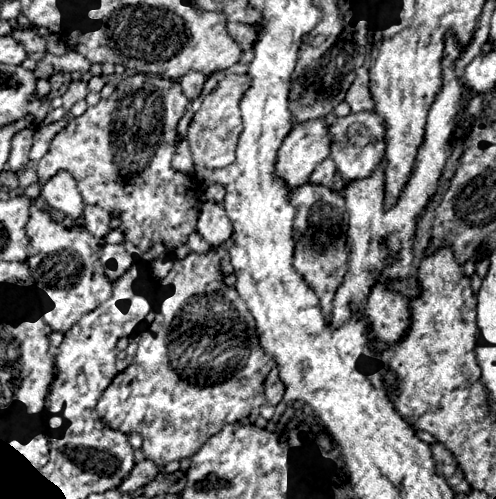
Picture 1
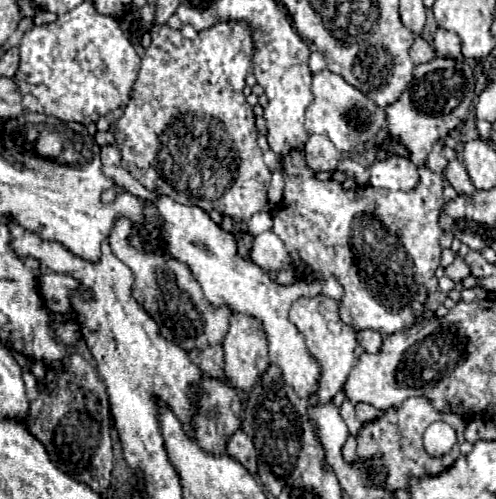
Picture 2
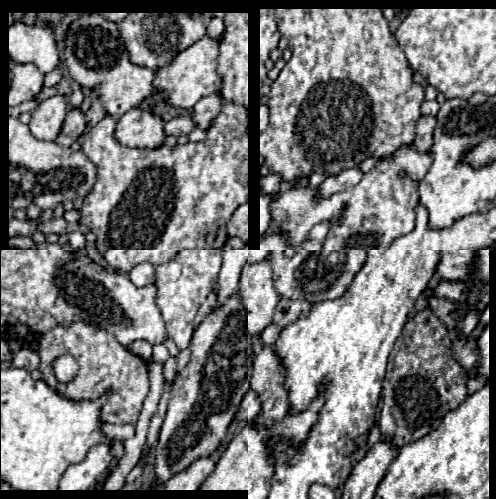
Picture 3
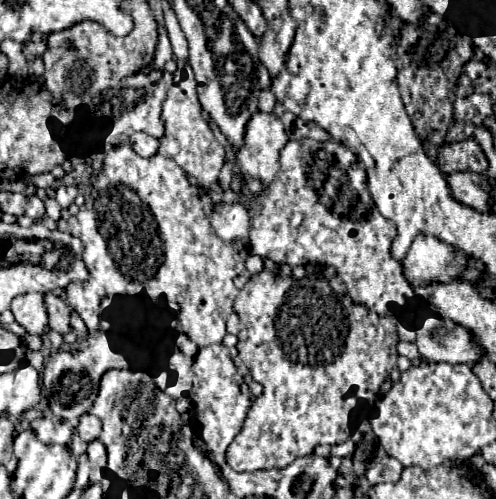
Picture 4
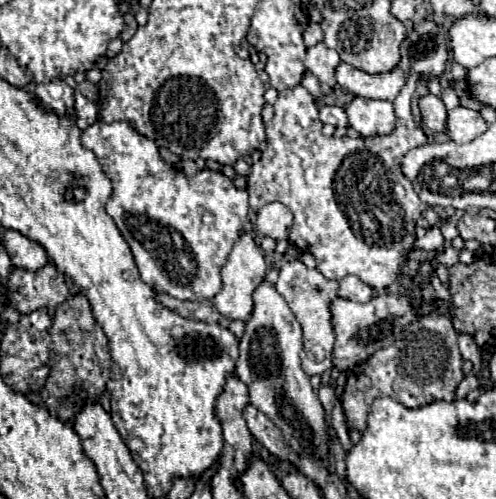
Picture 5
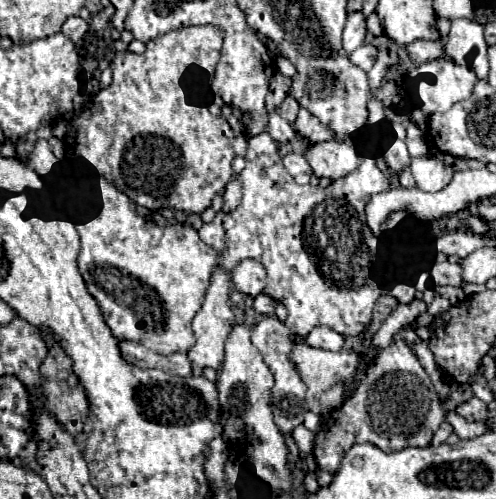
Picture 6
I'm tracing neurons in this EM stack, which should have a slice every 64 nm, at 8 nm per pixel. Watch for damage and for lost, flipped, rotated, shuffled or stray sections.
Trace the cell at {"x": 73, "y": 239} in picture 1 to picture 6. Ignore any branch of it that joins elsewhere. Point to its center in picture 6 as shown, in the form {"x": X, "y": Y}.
{"x": 289, "y": 110}

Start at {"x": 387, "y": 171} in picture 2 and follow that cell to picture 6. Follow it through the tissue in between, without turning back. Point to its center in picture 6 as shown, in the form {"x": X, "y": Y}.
{"x": 333, "y": 160}

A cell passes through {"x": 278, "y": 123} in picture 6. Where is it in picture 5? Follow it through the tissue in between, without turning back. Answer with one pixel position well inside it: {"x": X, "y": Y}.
{"x": 315, "y": 89}

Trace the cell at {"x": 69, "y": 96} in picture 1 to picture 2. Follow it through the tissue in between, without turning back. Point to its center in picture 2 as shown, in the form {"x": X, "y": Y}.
{"x": 459, "y": 272}

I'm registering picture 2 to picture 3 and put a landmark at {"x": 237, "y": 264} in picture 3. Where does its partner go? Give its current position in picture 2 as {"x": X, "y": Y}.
{"x": 271, "y": 321}

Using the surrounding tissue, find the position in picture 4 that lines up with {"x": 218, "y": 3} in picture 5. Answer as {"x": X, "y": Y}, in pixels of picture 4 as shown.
{"x": 277, "y": 436}

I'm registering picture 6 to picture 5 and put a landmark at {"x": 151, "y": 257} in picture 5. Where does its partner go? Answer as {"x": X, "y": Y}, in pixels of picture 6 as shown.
{"x": 124, "y": 312}

